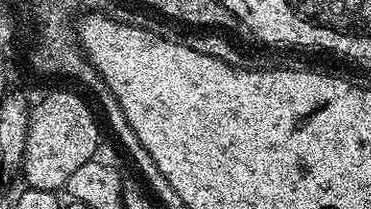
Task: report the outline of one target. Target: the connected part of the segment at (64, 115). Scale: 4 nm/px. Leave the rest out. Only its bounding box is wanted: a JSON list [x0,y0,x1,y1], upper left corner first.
[21,90,100,191]

